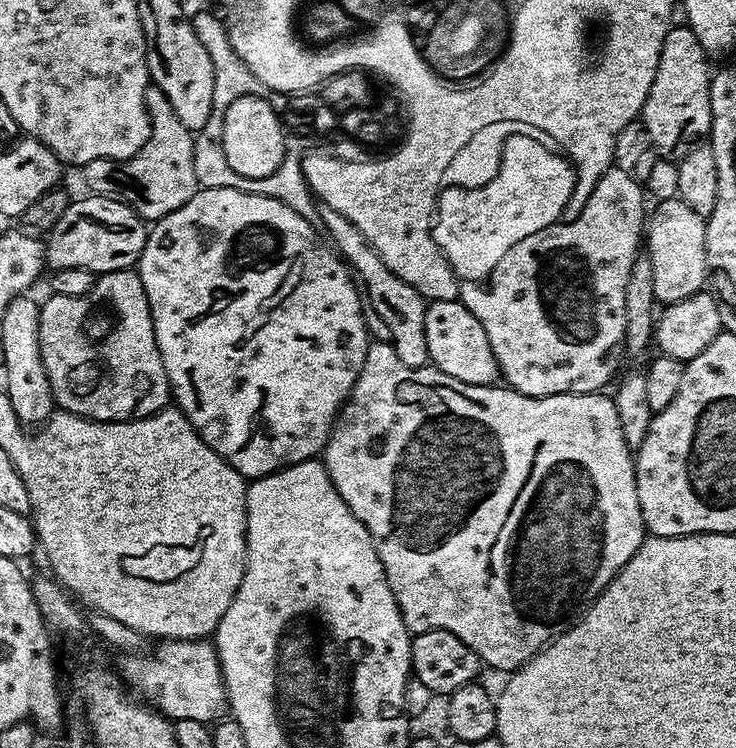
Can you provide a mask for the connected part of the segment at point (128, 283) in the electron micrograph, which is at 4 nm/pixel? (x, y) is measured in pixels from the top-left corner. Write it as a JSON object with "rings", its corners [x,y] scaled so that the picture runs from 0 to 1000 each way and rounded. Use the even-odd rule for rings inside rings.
{"rings":[[[183,362],[144,364],[132,368],[128,382],[117,393],[90,398],[88,396],[67,394],[65,402],[54,406],[54,472],[63,495],[63,505],[68,511],[72,536],[86,549],[98,551],[102,556],[114,556],[118,561],[137,561],[139,564],[160,564],[162,561],[192,561],[200,556],[208,556],[224,545],[231,535],[231,520],[226,495],[220,489],[217,469],[212,461],[212,448],[207,440],[207,421],[201,413],[201,400],[196,392],[196,384],[189,368]]]}

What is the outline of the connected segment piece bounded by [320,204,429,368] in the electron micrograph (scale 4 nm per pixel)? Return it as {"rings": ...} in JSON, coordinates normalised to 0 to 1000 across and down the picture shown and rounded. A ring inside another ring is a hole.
{"rings":[[[435,273],[435,290],[443,297],[443,307],[454,328],[455,336],[461,338],[469,353],[481,365],[482,373],[492,381],[493,389],[503,398],[503,409],[514,414],[514,420],[524,429],[524,437],[530,441],[530,459],[535,473],[552,489],[558,492],[575,492],[583,485],[582,464],[579,463],[579,414],[582,406],[576,396],[563,388],[553,377],[546,377],[524,350],[503,328],[500,320],[459,281],[448,281],[448,275]],[[452,321],[452,322],[451,322]],[[457,325],[457,326],[455,326]],[[495,378],[495,380],[493,380]]]}

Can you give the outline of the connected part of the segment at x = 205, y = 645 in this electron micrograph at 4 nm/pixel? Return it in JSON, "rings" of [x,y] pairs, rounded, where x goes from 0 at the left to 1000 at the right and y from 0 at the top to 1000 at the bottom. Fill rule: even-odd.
{"rings":[[[273,853],[226,856],[213,862],[207,873],[174,874],[164,881],[168,882],[163,888],[168,897],[167,913],[197,943],[211,947],[235,965],[264,961],[265,965],[288,971],[306,961],[313,952],[310,926],[304,924],[304,902],[299,894],[299,881],[293,877],[292,860],[287,854]]]}

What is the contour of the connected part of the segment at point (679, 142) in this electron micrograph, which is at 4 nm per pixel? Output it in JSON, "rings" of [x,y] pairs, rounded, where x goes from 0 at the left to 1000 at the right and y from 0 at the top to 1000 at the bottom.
{"rings":[[[909,36],[899,56],[894,94],[875,138],[872,162],[897,211],[923,217],[936,201],[952,191],[967,175],[965,147],[965,76],[940,39]]]}

